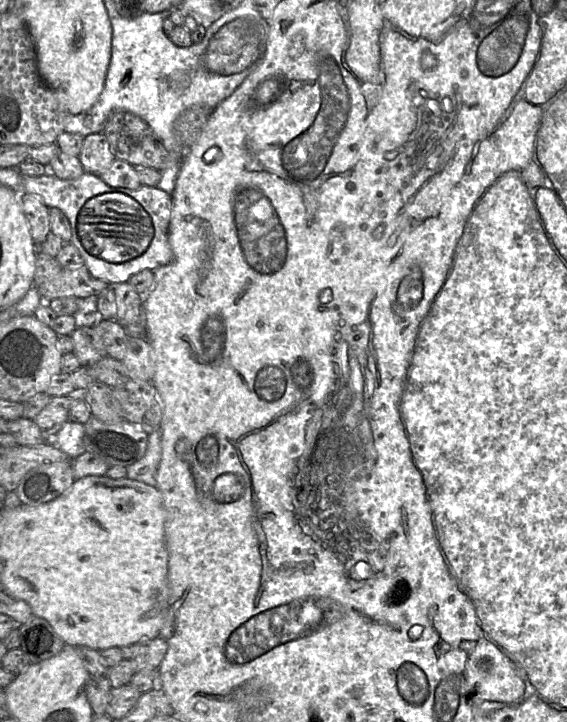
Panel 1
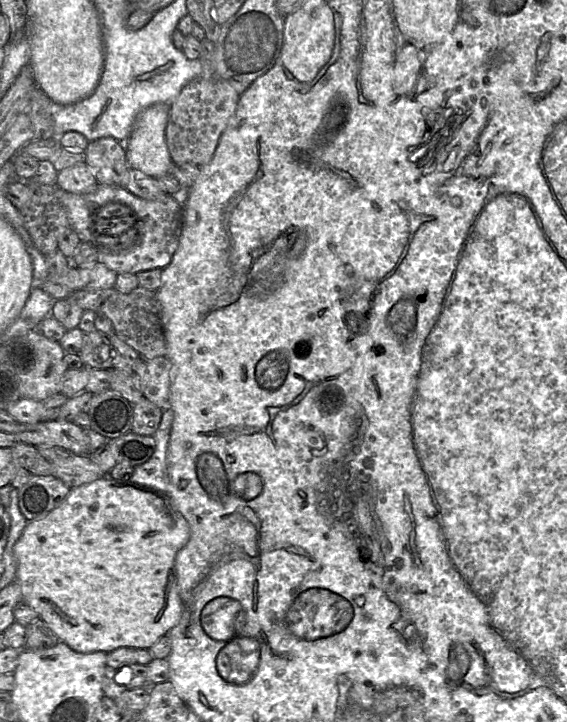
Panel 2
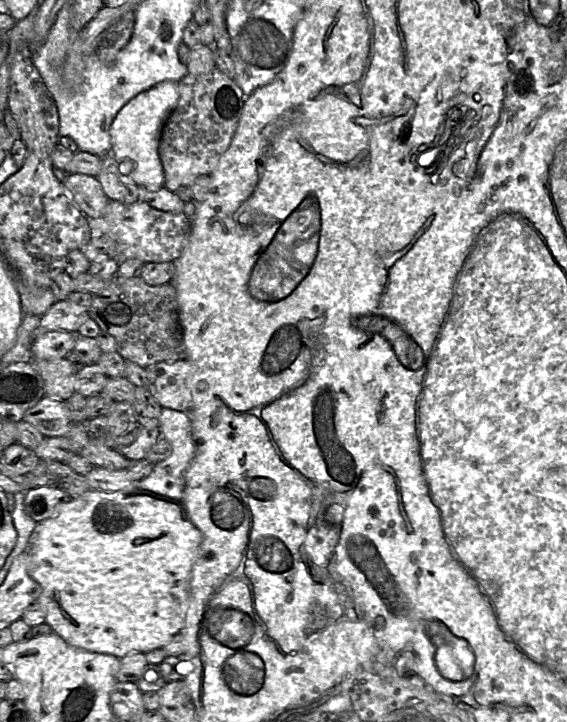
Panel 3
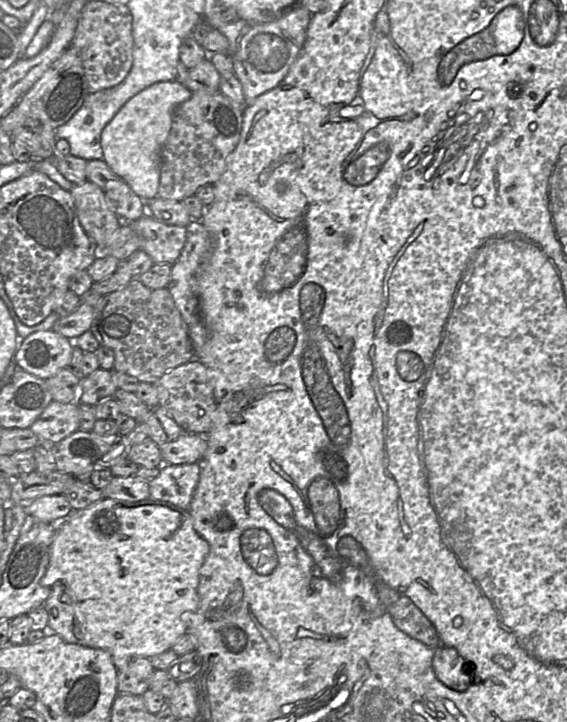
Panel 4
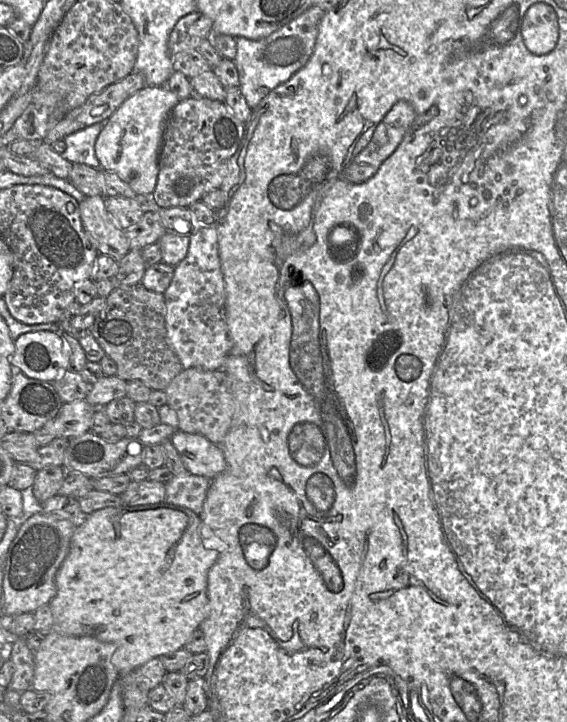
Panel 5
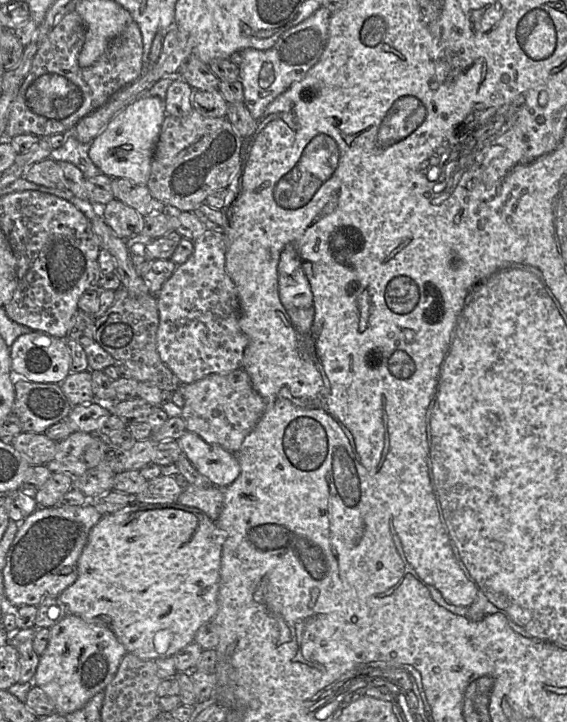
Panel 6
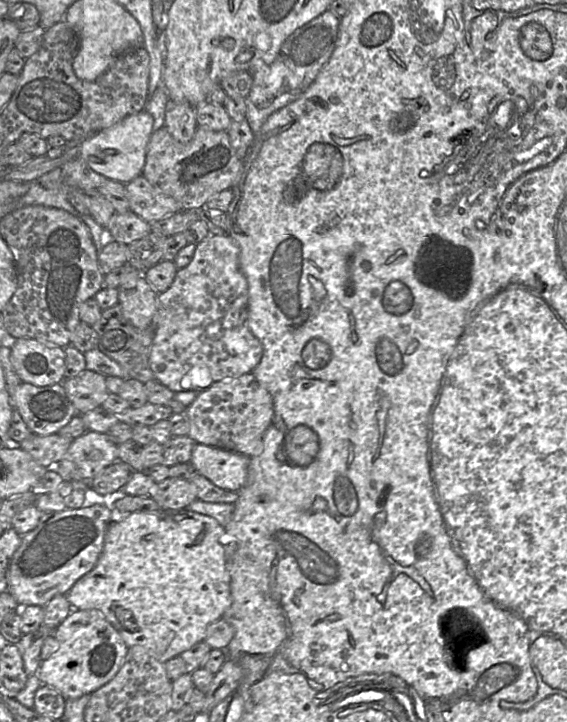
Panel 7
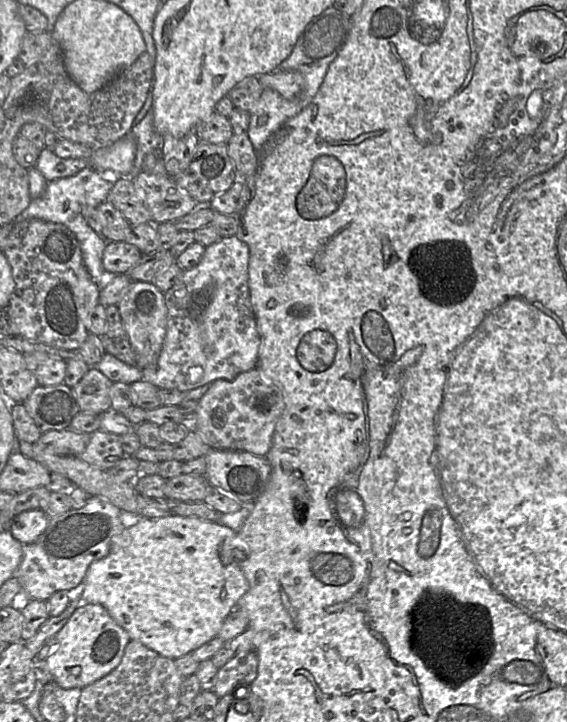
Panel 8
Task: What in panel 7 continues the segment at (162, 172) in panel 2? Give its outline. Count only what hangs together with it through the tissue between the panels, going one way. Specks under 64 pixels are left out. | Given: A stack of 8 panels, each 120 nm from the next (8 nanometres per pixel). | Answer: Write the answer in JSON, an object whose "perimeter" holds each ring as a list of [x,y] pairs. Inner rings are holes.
{"perimeter":[[[143,109],[85,139],[80,144],[78,157],[96,173],[107,179],[127,184],[142,175],[147,145],[153,132],[153,117]]]}

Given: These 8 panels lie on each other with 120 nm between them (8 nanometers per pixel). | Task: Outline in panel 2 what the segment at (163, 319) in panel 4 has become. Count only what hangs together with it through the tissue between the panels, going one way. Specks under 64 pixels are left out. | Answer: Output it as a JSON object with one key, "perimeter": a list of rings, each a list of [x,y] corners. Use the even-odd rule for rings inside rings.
{"perimeter":[[[138,286],[130,293],[119,292],[115,287],[108,289],[79,289],[70,294],[72,300],[84,310],[106,315],[113,324],[114,333],[141,357],[152,359],[167,356],[167,341],[160,314],[157,291]]]}

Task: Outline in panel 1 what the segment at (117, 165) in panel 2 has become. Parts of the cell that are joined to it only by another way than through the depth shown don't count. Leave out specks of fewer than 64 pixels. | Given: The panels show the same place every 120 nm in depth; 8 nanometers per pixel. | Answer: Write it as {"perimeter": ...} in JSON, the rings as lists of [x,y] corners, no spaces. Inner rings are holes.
{"perimeter":[[[103,132],[89,134],[84,137],[79,158],[85,172],[97,176],[107,170],[116,159]]]}

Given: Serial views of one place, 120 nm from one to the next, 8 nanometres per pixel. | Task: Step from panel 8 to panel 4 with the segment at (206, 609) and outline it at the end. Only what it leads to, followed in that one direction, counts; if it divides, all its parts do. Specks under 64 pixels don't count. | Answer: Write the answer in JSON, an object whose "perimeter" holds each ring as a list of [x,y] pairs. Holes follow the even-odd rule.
{"perimeter":[[[103,498],[85,509],[72,511],[68,516],[68,520],[58,523],[56,526],[56,534],[50,547],[49,565],[40,581],[42,586],[51,589],[49,597],[43,604],[48,612],[47,629],[49,632],[60,635],[68,643],[108,651],[118,671],[126,669],[132,658],[151,658],[172,649],[179,638],[188,632],[188,620],[198,608],[200,569],[209,553],[209,544],[194,529],[189,510],[152,498],[135,502]]]}

